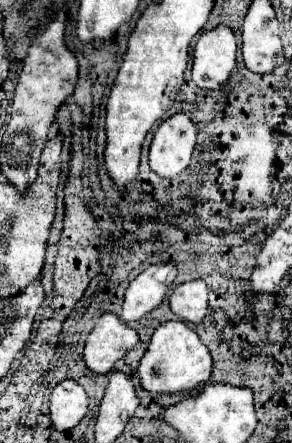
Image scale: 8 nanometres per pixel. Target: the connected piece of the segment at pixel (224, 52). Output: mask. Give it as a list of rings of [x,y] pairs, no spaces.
[[[228,26],[204,32],[194,46],[192,80],[198,88],[220,90],[236,70],[236,38]]]

